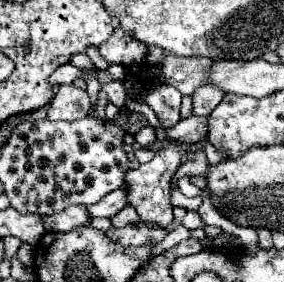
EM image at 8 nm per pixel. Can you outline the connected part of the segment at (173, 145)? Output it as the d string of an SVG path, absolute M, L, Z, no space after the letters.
M169 140L169 146L165 150L161 150L151 162L141 164L137 170L129 170L125 174L125 188L129 194L129 204L133 204L133 208L139 212L143 222L153 222L153 224L165 226L165 228L173 222L173 206L169 202L169 196L171 196L169 186L171 186L173 174L181 166L183 152L189 152L189 144Z

